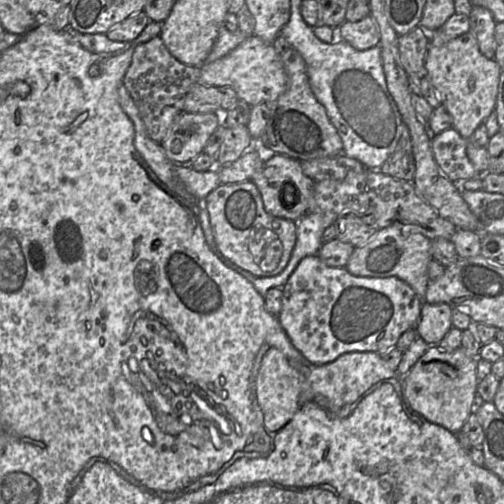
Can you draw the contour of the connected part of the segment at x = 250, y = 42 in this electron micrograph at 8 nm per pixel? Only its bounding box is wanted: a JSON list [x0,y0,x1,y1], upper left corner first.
[198,36,288,107]

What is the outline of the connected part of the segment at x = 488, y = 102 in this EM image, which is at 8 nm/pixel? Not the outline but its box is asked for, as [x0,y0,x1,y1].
[425,32,501,139]

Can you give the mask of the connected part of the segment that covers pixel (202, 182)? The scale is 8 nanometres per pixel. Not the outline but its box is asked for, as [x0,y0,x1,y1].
[174,165,221,202]

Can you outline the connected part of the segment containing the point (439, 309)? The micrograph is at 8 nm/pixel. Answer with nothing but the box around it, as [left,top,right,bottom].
[415,302,453,345]

